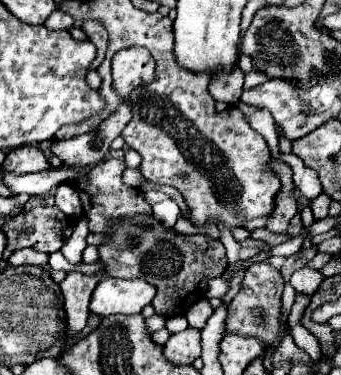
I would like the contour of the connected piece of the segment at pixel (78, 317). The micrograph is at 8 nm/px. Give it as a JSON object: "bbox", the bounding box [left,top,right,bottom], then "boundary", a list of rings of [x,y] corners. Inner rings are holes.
{"bbox":[59,272,103,340],"boundary":[[[69,272],[67,278],[59,284],[63,294],[63,308],[65,308],[65,340],[79,334],[89,318],[87,312],[87,300],[91,300],[91,292],[95,290],[95,284],[103,278],[101,274],[95,276],[83,276],[79,272]]]}

